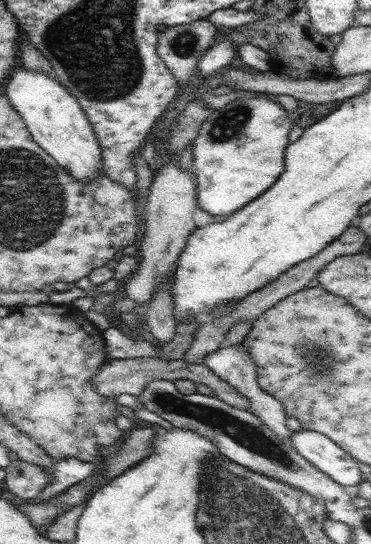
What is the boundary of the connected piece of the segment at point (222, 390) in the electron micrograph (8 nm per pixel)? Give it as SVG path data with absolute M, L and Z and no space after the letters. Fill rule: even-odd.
M137 357L132 359L107 359L99 373L91 377L91 384L95 384L97 393L106 398L115 399L121 394L130 394L137 398L143 393L144 386L152 379L167 379L176 381L177 379L189 379L194 383L205 384L213 389L213 392L222 402L230 406L250 411L250 402L243 394L240 394L235 387L225 382L221 377L217 376L205 363L203 364L187 364L184 359L178 360L161 360L157 357Z

